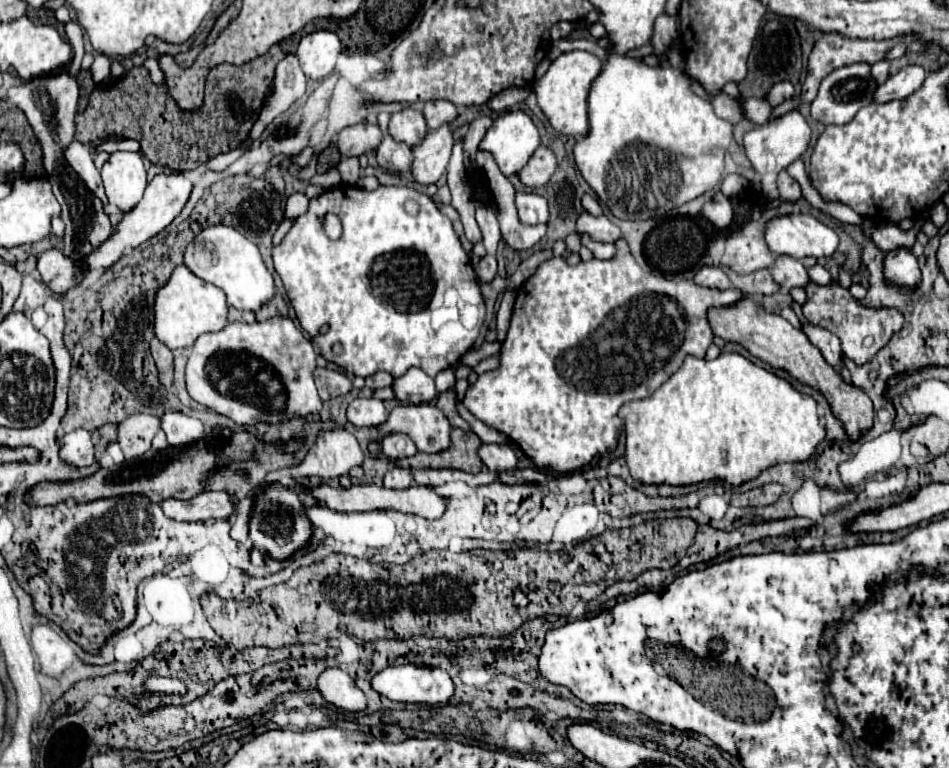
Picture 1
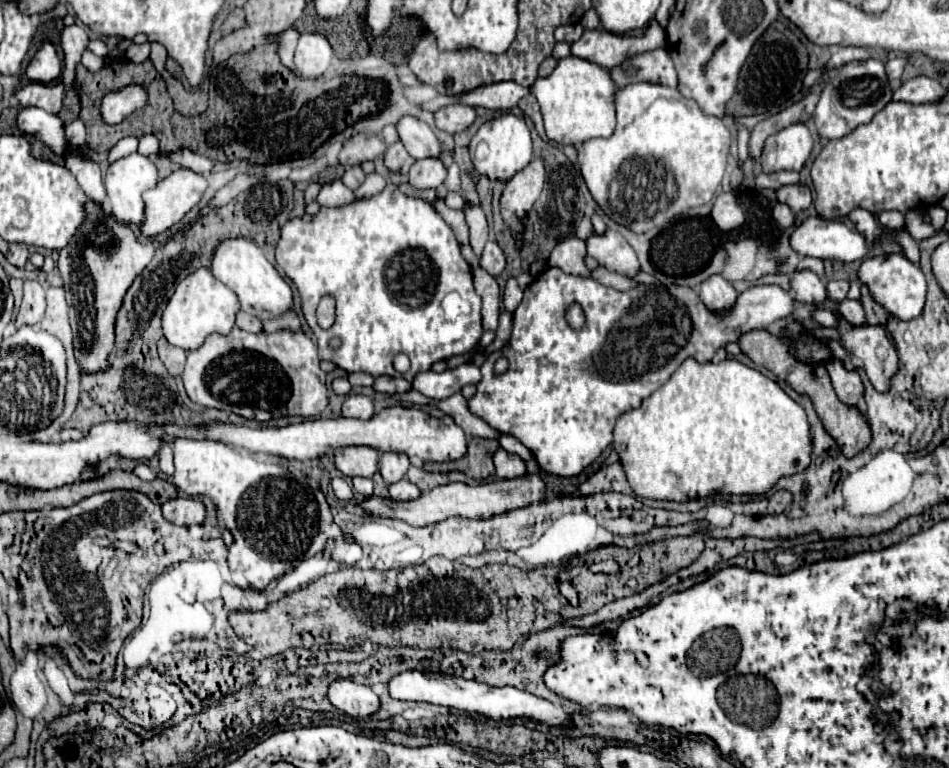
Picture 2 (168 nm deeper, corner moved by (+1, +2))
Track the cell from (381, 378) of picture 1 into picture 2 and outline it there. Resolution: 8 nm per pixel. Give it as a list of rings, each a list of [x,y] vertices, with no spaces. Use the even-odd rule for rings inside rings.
[[[379,376],[373,384],[373,388],[377,392],[383,392],[383,394],[403,394],[403,392],[409,392],[411,390],[411,382],[407,382],[405,378],[393,378],[393,376]]]

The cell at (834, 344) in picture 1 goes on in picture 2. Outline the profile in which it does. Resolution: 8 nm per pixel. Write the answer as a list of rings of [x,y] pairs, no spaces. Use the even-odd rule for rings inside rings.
[[[837,360],[837,366],[833,366],[833,370],[829,370],[829,376],[831,376],[833,388],[839,396],[839,400],[845,402],[851,408],[857,408],[859,398],[865,392],[865,386],[863,386],[859,374],[857,372],[847,372],[843,362]]]

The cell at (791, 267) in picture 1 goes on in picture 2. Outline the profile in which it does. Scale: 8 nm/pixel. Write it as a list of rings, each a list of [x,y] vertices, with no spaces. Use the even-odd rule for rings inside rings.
[[[801,270],[791,280],[791,290],[795,292],[795,298],[799,302],[821,306],[827,300],[827,288],[825,284],[809,270]]]

